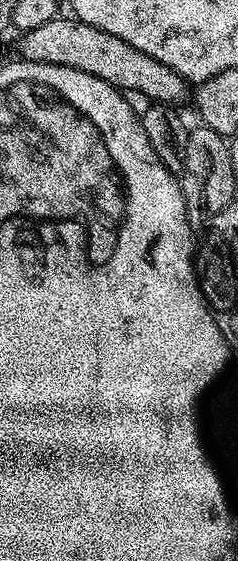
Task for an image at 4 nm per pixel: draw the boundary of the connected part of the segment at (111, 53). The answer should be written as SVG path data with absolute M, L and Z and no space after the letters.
M59 17L48 21L48 25L39 25L37 29L21 32L18 51L28 63L51 63L64 65L72 69L80 69L80 73L92 73L92 77L100 77L100 81L108 81L108 85L125 93L128 90L140 90L155 103L167 105L177 104L177 99L187 98L188 83L182 76L156 61L156 57L148 57L140 49L128 45L128 41L120 41L120 37L112 37L112 33L104 33L104 29L96 29L96 25L88 25L76 17Z

